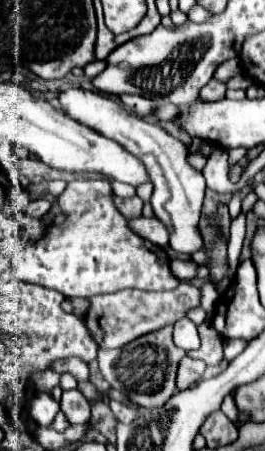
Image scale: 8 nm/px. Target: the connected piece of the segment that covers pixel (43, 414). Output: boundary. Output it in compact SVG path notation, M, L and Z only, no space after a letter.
M36 394L36 398L30 402L30 416L40 428L50 428L58 410L60 404L52 398L52 394Z

